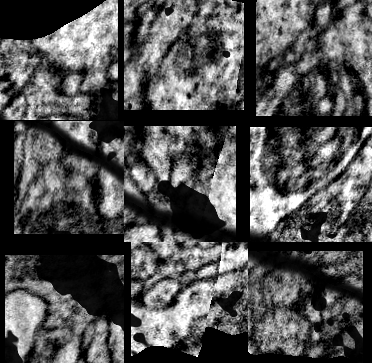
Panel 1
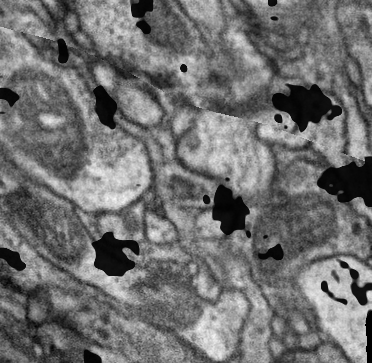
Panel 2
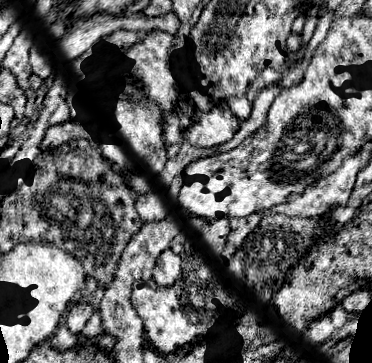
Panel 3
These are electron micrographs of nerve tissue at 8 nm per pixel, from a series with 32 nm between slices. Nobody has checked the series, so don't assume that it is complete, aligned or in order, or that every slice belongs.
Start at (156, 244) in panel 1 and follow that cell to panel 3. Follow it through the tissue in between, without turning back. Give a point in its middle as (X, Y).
(151, 207)

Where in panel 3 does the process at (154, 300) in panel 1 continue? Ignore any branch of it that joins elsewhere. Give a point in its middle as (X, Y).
(168, 268)

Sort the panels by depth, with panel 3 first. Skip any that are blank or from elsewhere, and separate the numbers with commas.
3, 2, 1

